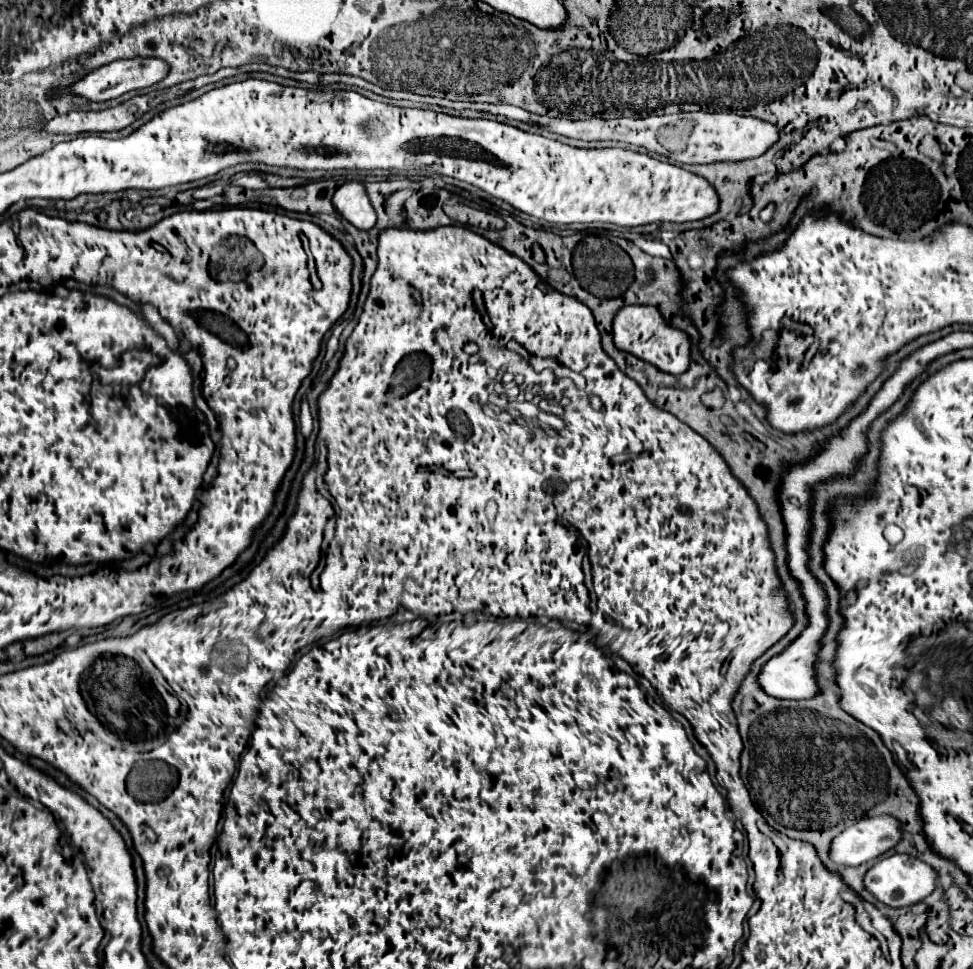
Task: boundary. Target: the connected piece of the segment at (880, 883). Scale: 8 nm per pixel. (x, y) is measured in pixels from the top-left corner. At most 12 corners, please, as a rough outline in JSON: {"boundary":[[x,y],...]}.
{"boundary":[[910,855],[866,871],[864,887],[888,907],[936,889],[936,871]]}

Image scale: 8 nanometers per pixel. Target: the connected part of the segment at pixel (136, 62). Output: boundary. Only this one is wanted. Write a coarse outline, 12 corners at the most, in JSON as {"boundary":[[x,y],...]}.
{"boundary":[[156,57],[118,59],[70,91],[108,101],[168,75]]}

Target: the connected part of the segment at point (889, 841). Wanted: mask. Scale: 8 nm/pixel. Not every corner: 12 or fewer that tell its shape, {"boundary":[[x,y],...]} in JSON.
{"boundary":[[866,817],[832,839],[830,859],[856,867],[892,849],[894,817]]}

